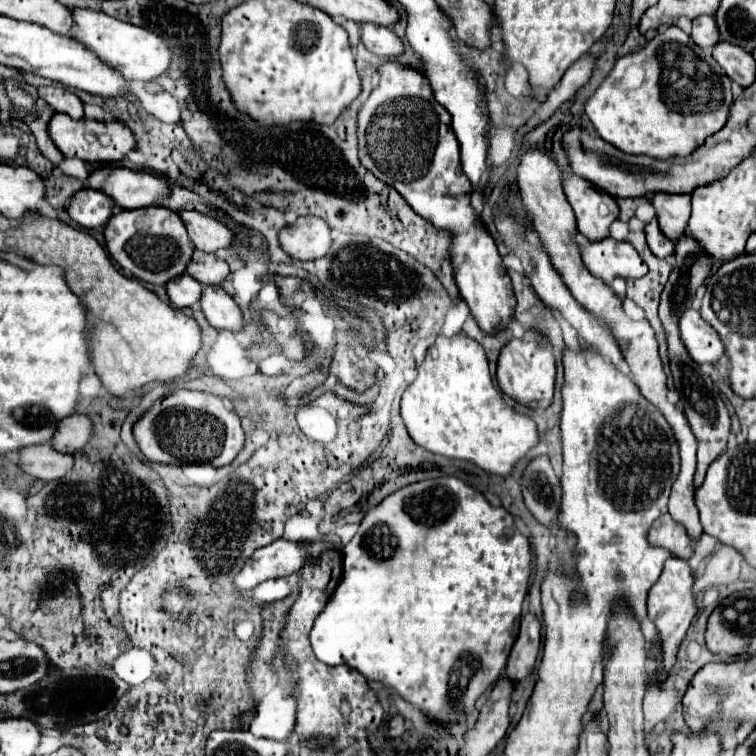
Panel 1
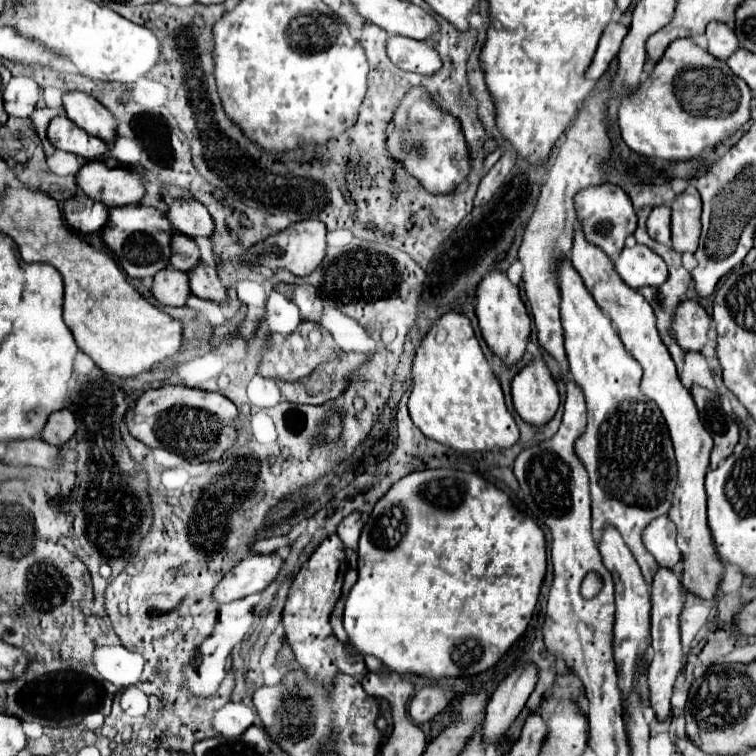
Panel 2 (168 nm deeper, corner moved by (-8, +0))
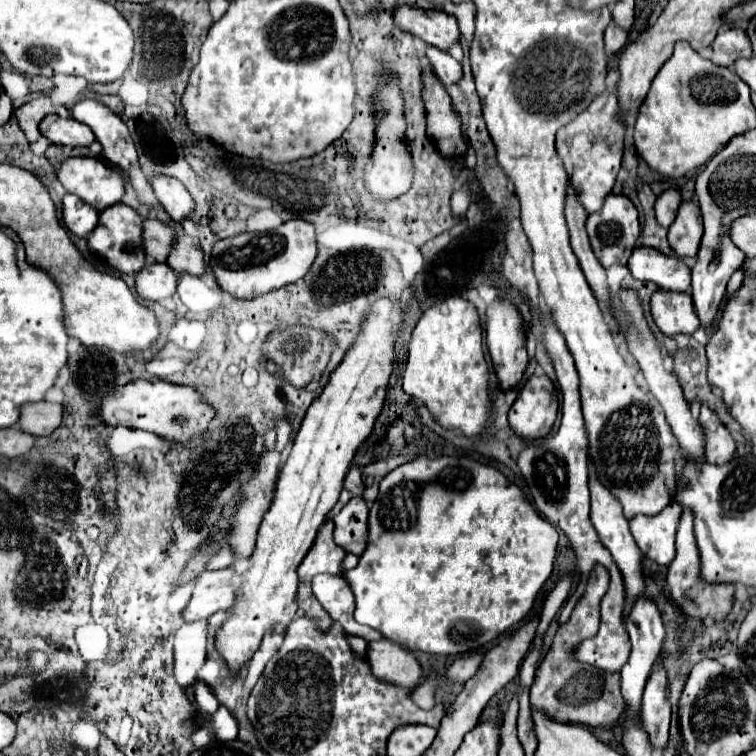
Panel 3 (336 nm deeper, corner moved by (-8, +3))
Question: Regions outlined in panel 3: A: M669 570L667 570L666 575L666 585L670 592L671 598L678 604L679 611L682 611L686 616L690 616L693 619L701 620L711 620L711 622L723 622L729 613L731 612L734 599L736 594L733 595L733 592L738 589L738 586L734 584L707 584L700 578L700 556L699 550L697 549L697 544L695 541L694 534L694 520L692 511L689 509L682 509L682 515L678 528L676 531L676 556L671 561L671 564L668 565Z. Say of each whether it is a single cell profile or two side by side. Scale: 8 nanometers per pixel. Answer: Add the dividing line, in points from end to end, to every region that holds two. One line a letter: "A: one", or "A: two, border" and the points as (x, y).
A: one

